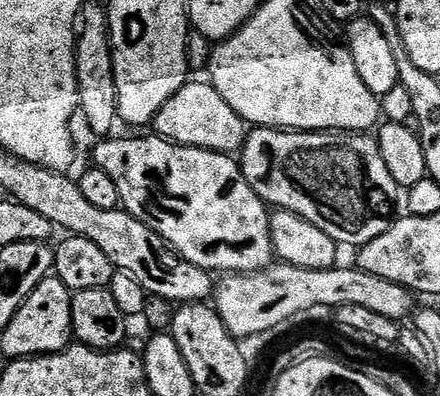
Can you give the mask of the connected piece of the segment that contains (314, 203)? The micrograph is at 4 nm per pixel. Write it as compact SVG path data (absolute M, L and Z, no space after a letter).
M254 128L247 133L246 142L241 148L240 165L242 167L242 174L246 178L246 183L260 195L267 207L287 210L296 216L300 216L304 220L308 220L308 224L316 224L316 228L320 228L320 232L328 232L328 236L332 236L332 240L341 244L343 247L354 246L353 248L360 248L364 244L368 244L372 240L384 236L384 232L388 232L388 228L396 220L394 209L396 209L397 206L400 206L400 188L392 180L388 168L384 165L384 159L380 154L380 148L378 147L377 141L375 141L373 137L367 136L365 133L287 132L277 128Z

